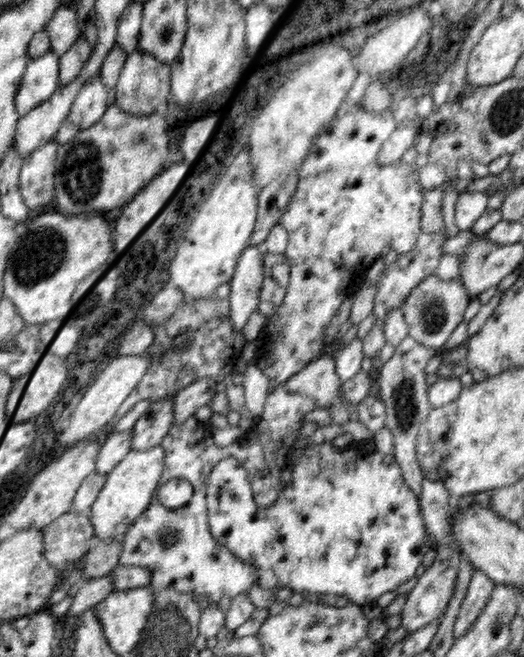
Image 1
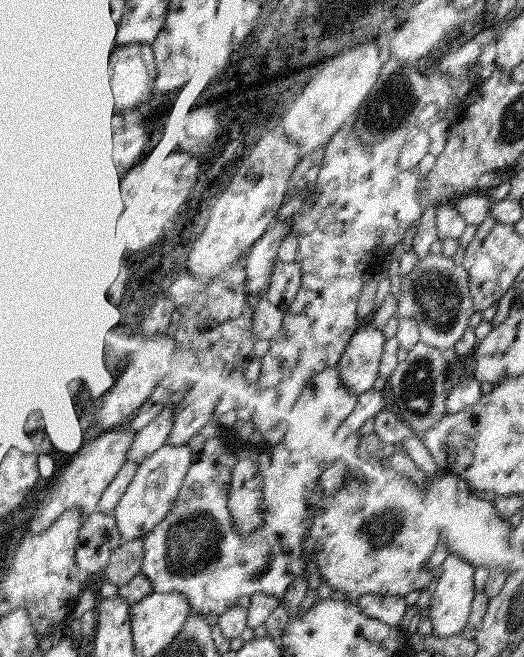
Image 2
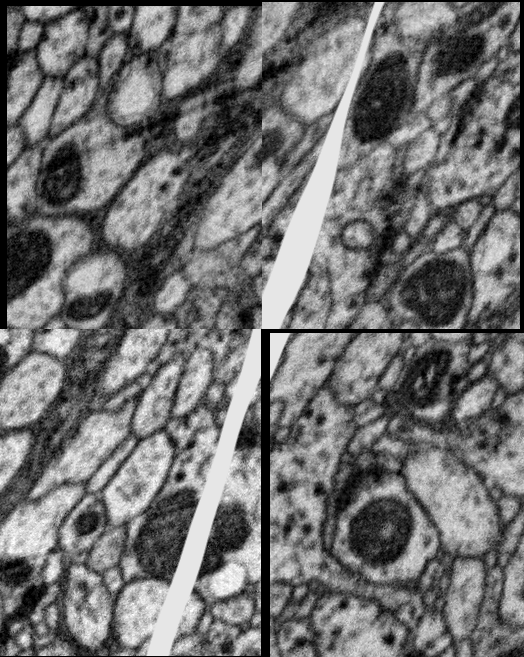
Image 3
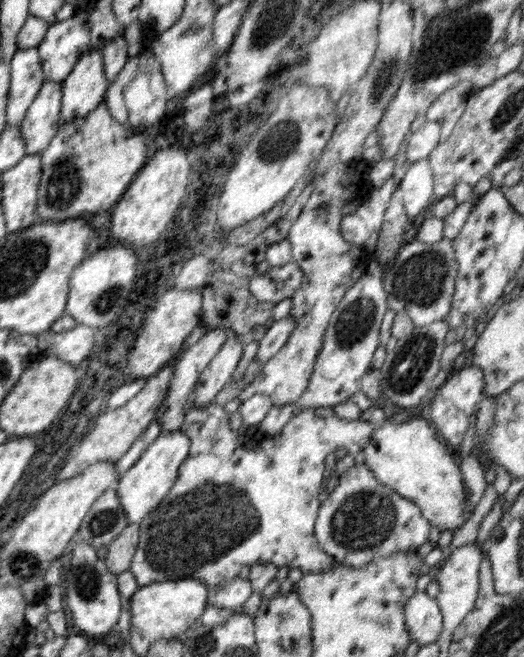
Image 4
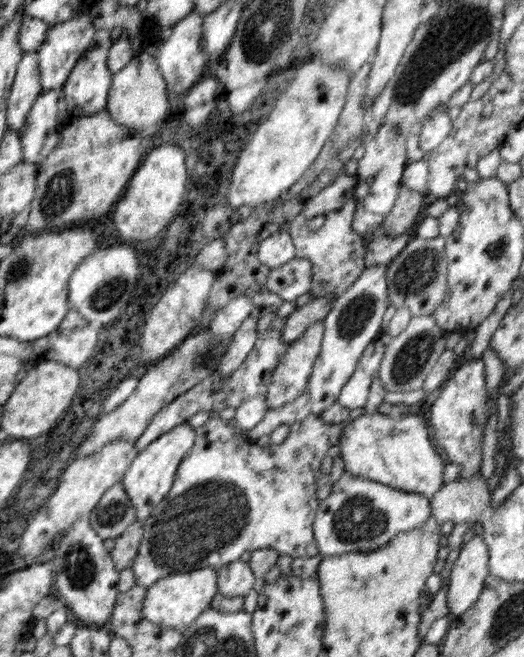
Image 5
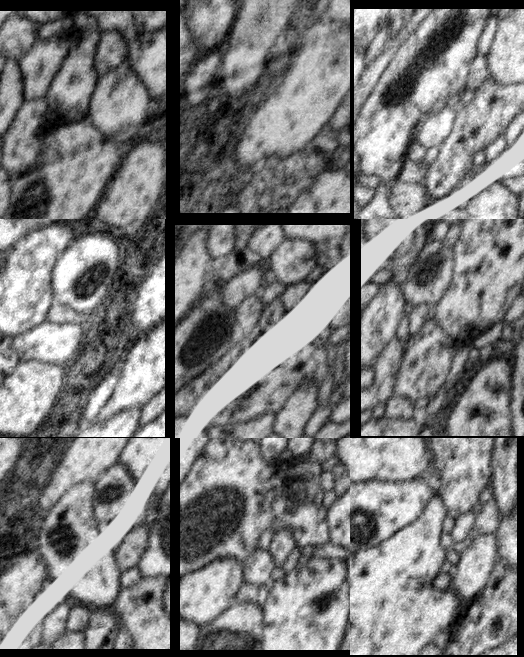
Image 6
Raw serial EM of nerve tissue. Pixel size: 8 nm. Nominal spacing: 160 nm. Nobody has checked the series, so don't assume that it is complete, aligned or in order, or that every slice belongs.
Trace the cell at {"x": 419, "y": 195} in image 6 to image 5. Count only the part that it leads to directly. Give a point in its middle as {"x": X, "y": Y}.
{"x": 409, "y": 203}

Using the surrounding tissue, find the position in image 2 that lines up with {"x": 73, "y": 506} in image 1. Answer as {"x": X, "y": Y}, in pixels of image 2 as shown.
{"x": 92, "y": 517}

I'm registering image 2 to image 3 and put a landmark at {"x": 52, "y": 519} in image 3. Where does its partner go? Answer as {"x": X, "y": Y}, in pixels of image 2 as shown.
{"x": 75, "y": 530}

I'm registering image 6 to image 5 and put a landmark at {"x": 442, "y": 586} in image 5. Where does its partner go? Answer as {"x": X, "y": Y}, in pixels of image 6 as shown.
{"x": 440, "y": 589}

